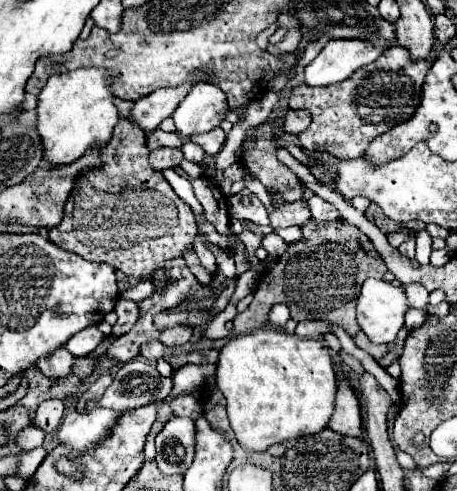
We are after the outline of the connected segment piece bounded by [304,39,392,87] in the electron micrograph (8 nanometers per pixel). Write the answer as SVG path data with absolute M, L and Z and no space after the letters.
M332 39L316 55L316 59L304 71L304 83L312 87L326 87L332 83L342 83L358 67L372 63L388 49L392 43L380 39L378 43L362 39Z

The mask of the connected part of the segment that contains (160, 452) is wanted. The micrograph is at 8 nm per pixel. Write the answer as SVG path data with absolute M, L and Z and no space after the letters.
M170 419L156 437L156 463L164 475L184 473L194 457L194 421Z

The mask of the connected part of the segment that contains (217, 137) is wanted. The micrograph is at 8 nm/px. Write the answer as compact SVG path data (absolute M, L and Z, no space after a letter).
M216 127L214 131L210 131L210 133L202 133L202 135L194 135L194 137L190 137L194 143L198 143L208 155L216 155L220 149L222 149L222 145L224 145L224 139L226 139L226 133L220 129L220 127Z

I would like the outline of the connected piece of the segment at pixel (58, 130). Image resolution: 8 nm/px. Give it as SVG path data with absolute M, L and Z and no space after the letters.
M78 69L78 71L68 71L60 75L52 75L38 95L38 135L44 145L44 161L50 167L60 167L60 165L70 165L76 159L80 159L90 147L94 145L104 145L110 141L112 131L118 123L118 109L114 105L114 95L110 91L112 85L110 71L100 71L100 69Z

